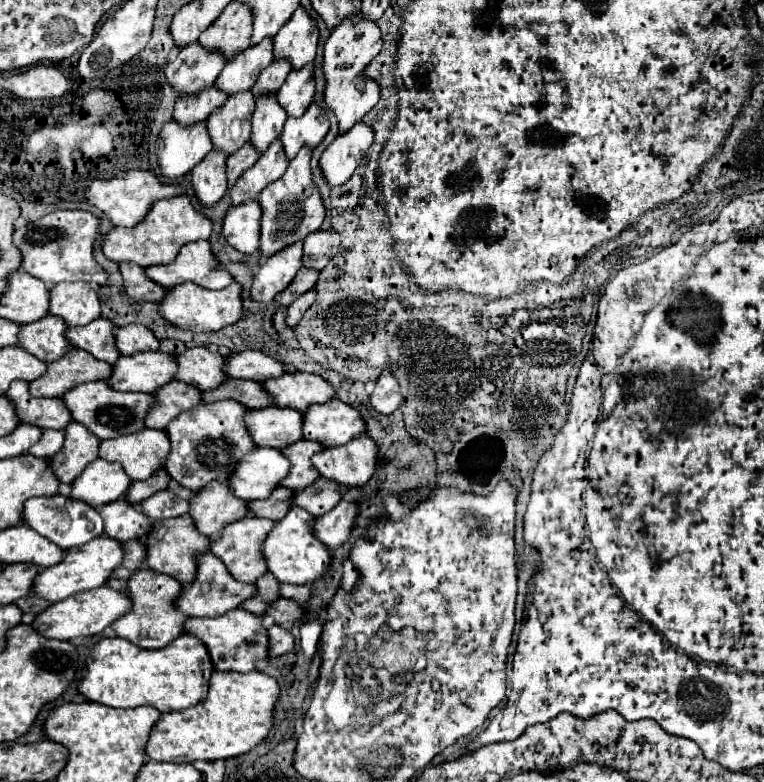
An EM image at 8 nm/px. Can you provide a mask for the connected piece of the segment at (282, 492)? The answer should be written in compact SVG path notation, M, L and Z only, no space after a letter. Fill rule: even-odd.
M278 486L276 490L272 490L272 494L264 500L252 500L248 502L248 508L254 516L260 518L270 518L270 520L282 520L286 516L286 512L292 508L292 490Z

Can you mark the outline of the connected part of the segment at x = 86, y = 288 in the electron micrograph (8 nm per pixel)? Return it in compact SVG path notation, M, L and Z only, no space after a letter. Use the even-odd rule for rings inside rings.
M60 282L50 288L50 314L62 318L68 326L84 326L100 316L100 300L88 282Z

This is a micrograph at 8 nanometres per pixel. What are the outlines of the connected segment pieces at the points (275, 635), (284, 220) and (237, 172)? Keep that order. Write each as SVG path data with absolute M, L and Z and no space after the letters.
M270 626L268 628L268 650L270 650L270 658L274 656L282 656L292 652L294 648L294 636L282 628L282 626Z
M310 148L298 152L298 156L290 162L286 174L272 182L262 190L258 204L262 206L262 222L260 222L260 254L264 258L274 256L276 252L292 246L298 240L304 240L308 234L320 230L324 222L324 204L310 176Z
M248 142L244 148L240 148L238 152L234 152L228 162L226 162L226 178L228 178L228 190L236 184L236 180L244 174L244 170L252 168L256 164L256 158L260 154L252 148L252 144Z

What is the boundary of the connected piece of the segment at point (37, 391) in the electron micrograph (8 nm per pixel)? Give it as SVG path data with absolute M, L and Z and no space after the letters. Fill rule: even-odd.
M70 348L60 360L46 366L46 372L30 382L30 394L42 398L60 398L66 390L94 380L106 380L112 374L110 364L92 358L92 354Z

